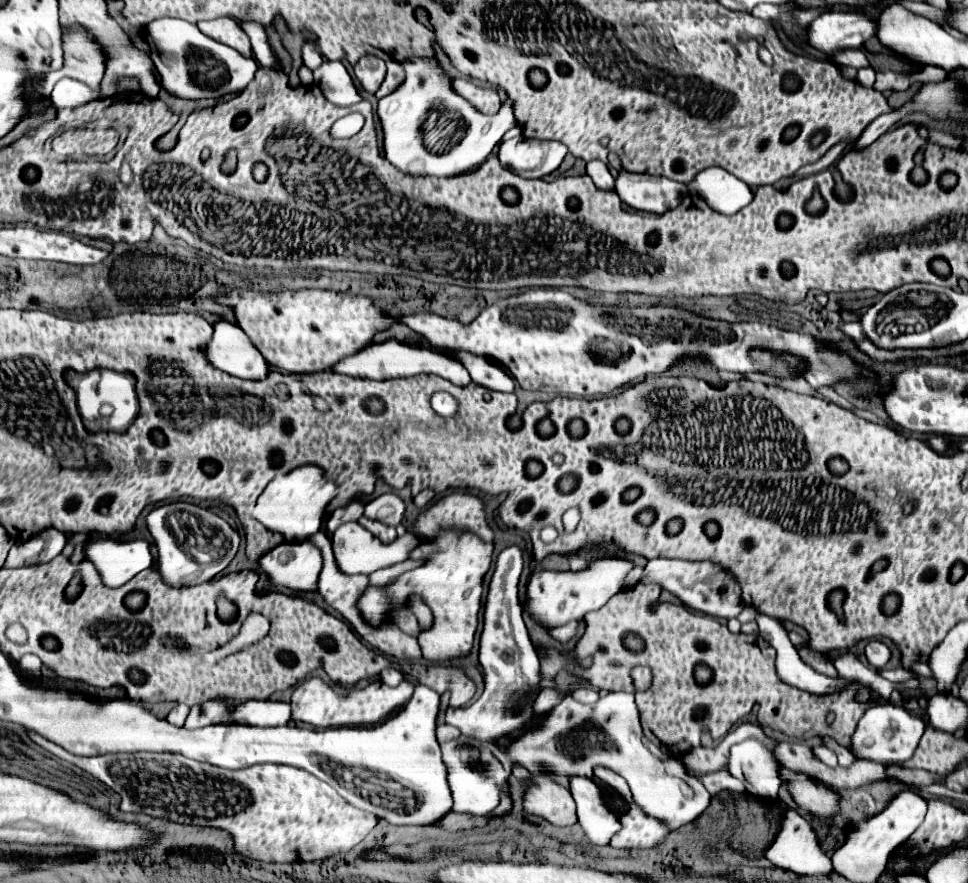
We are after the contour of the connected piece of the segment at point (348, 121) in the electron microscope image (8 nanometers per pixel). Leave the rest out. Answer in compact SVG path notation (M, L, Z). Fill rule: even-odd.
M352 113L342 119L337 120L330 129L332 137L346 139L357 134L363 126L361 114Z

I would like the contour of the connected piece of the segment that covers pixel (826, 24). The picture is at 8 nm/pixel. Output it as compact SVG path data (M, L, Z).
M828 11L808 25L808 45L832 55L844 49L862 47L878 31L878 21L870 15Z

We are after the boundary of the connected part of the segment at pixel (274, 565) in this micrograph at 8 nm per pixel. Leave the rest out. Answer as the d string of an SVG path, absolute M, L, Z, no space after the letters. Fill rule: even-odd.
M280 543L278 547L270 549L268 553L264 553L258 559L258 565L268 573L268 577L272 579L272 583L276 585L284 585L290 589L300 589L300 591L310 591L318 587L318 573L322 569L320 563L320 551L316 547L312 547L312 543Z

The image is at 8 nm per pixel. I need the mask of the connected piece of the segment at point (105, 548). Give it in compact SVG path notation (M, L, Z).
M94 539L84 545L84 557L94 563L108 587L120 587L152 565L150 545L142 539Z

